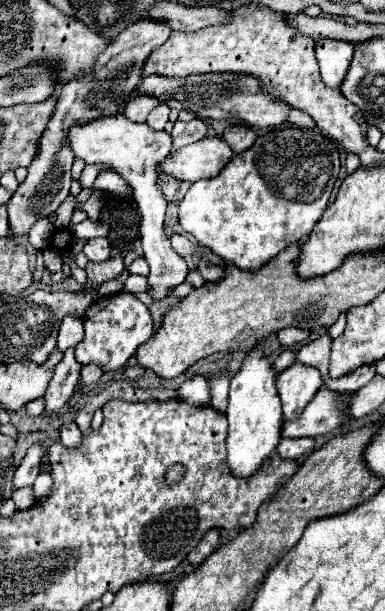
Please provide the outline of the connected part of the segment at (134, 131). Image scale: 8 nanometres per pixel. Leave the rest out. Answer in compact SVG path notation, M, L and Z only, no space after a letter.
M123 114L99 118L83 126L73 126L69 130L69 144L75 152L75 158L83 158L87 164L111 164L113 170L121 174L135 190L135 202L141 214L139 232L141 232L143 254L151 268L151 274L147 278L147 294L153 300L165 300L171 294L171 290L179 286L189 274L185 258L173 252L169 238L165 236L163 216L165 216L167 200L161 188L157 186L157 176L153 176L155 164L169 154L171 142L173 142L171 134L167 134L165 130L157 132L147 124L135 124L127 120Z

